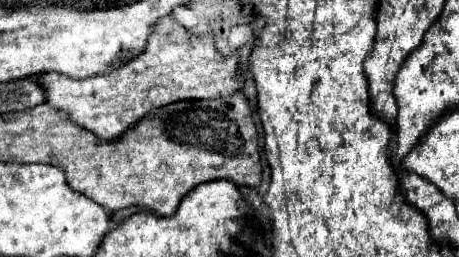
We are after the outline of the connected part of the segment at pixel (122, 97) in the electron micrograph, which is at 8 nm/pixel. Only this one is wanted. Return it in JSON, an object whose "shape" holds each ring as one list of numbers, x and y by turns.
{"shape":[[164,17,156,23,146,51,116,73,88,77,82,81,74,81,60,73,44,73,38,75,38,81,46,91,48,105,70,113,72,121,92,133,98,133,100,139,118,139,156,107,176,101,218,99,240,91,244,87,244,79,238,77,238,61,238,53,224,57,218,51,212,33,196,37,170,17]]}

